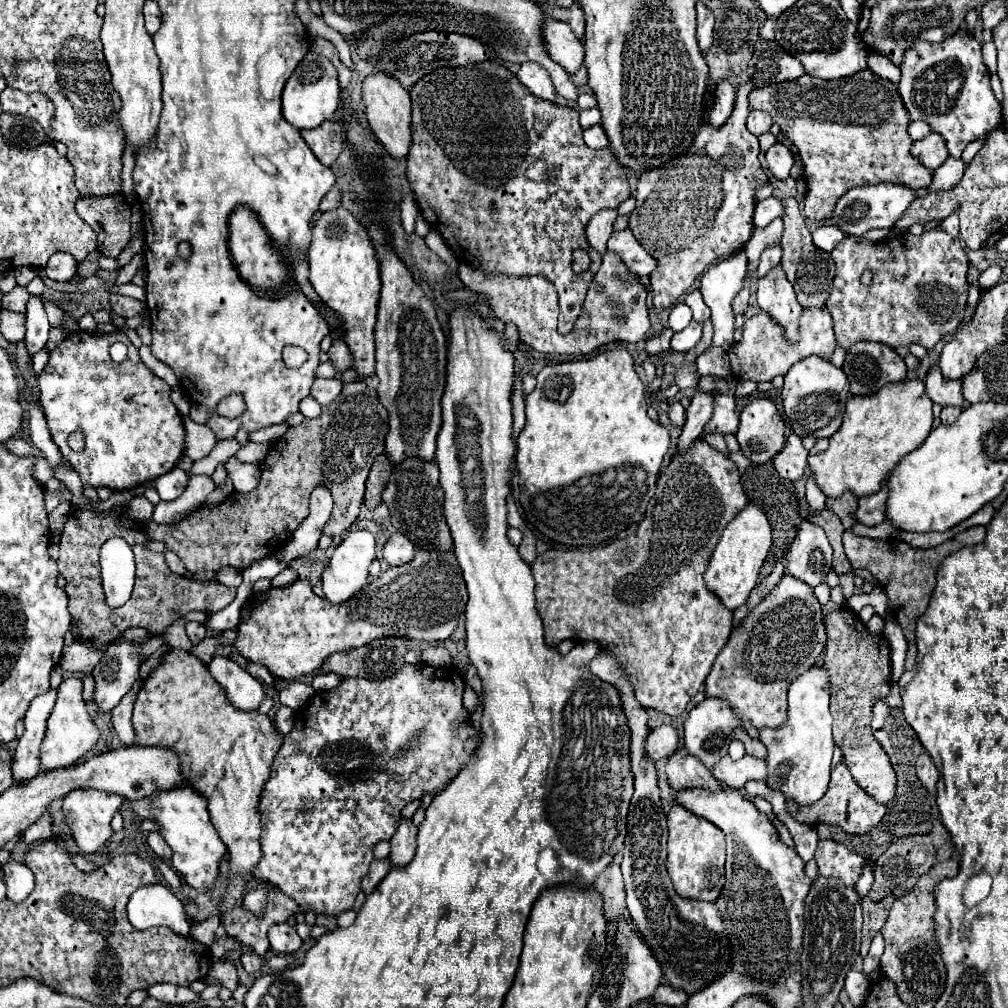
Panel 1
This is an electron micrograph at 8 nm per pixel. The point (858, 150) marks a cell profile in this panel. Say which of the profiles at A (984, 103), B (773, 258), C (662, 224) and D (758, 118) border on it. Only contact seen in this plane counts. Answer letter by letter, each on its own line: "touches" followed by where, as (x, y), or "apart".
A: touches (903, 102)
B: apart
C: touches (748, 99)
D: touches (765, 112)

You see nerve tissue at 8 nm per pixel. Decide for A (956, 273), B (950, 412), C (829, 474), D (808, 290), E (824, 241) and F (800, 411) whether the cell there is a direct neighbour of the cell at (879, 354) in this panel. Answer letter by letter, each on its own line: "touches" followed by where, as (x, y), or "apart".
A: touches (874, 341)
B: apart
C: touches (880, 388)
D: apart
E: apart
F: touches (847, 380)

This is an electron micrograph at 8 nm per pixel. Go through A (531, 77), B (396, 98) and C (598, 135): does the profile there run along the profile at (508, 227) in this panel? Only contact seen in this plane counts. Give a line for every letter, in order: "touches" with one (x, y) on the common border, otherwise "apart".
A: touches (531, 92)
B: touches (410, 122)
C: touches (590, 146)

